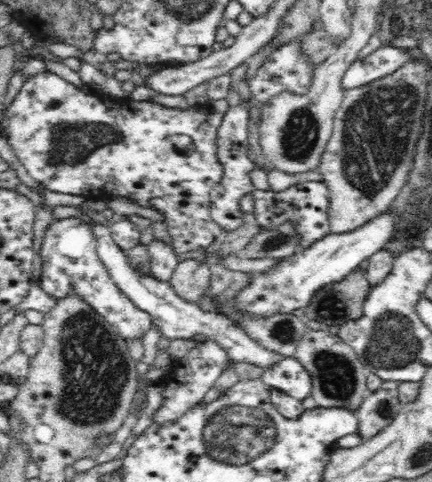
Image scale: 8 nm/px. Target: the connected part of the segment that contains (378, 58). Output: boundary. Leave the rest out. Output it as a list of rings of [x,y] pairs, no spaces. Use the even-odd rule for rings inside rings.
[[[382,45],[364,59],[357,60],[349,66],[341,80],[343,89],[363,87],[365,84],[389,76],[411,60],[414,60],[414,57],[407,49]]]

